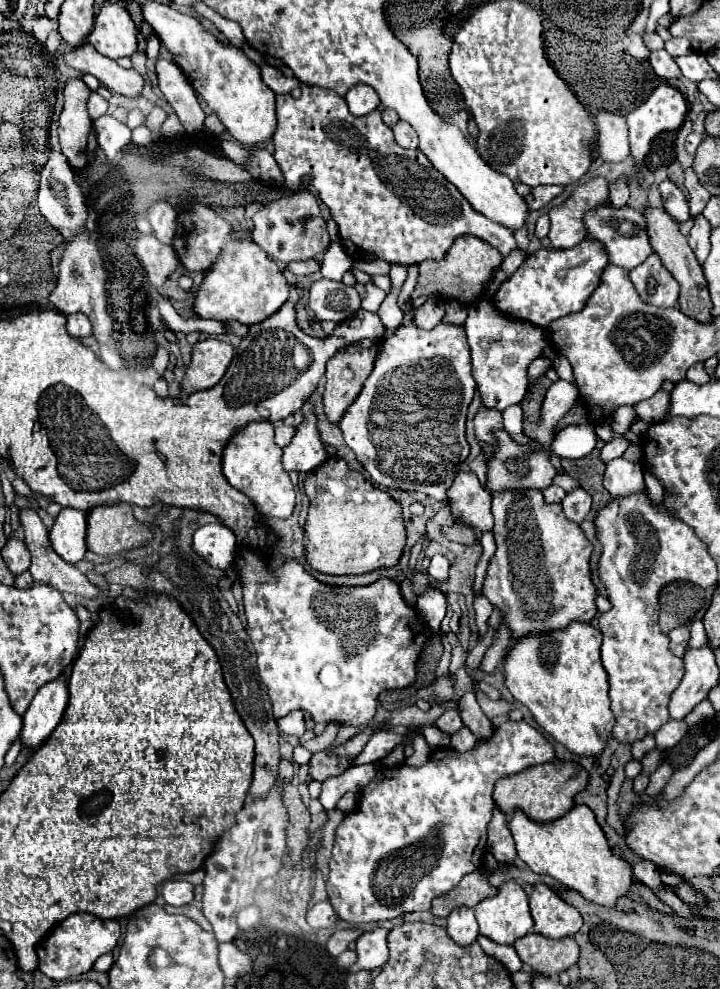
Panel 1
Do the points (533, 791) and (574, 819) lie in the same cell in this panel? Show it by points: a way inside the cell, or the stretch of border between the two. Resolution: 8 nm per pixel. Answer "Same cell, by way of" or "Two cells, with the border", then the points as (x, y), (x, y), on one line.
Two cells, with the border (508, 819), (511, 819), (516, 811), (521, 811), (533, 822), (538, 822), (539, 824), (549, 823), (565, 816), (569, 810), (573, 809), (574, 805)

